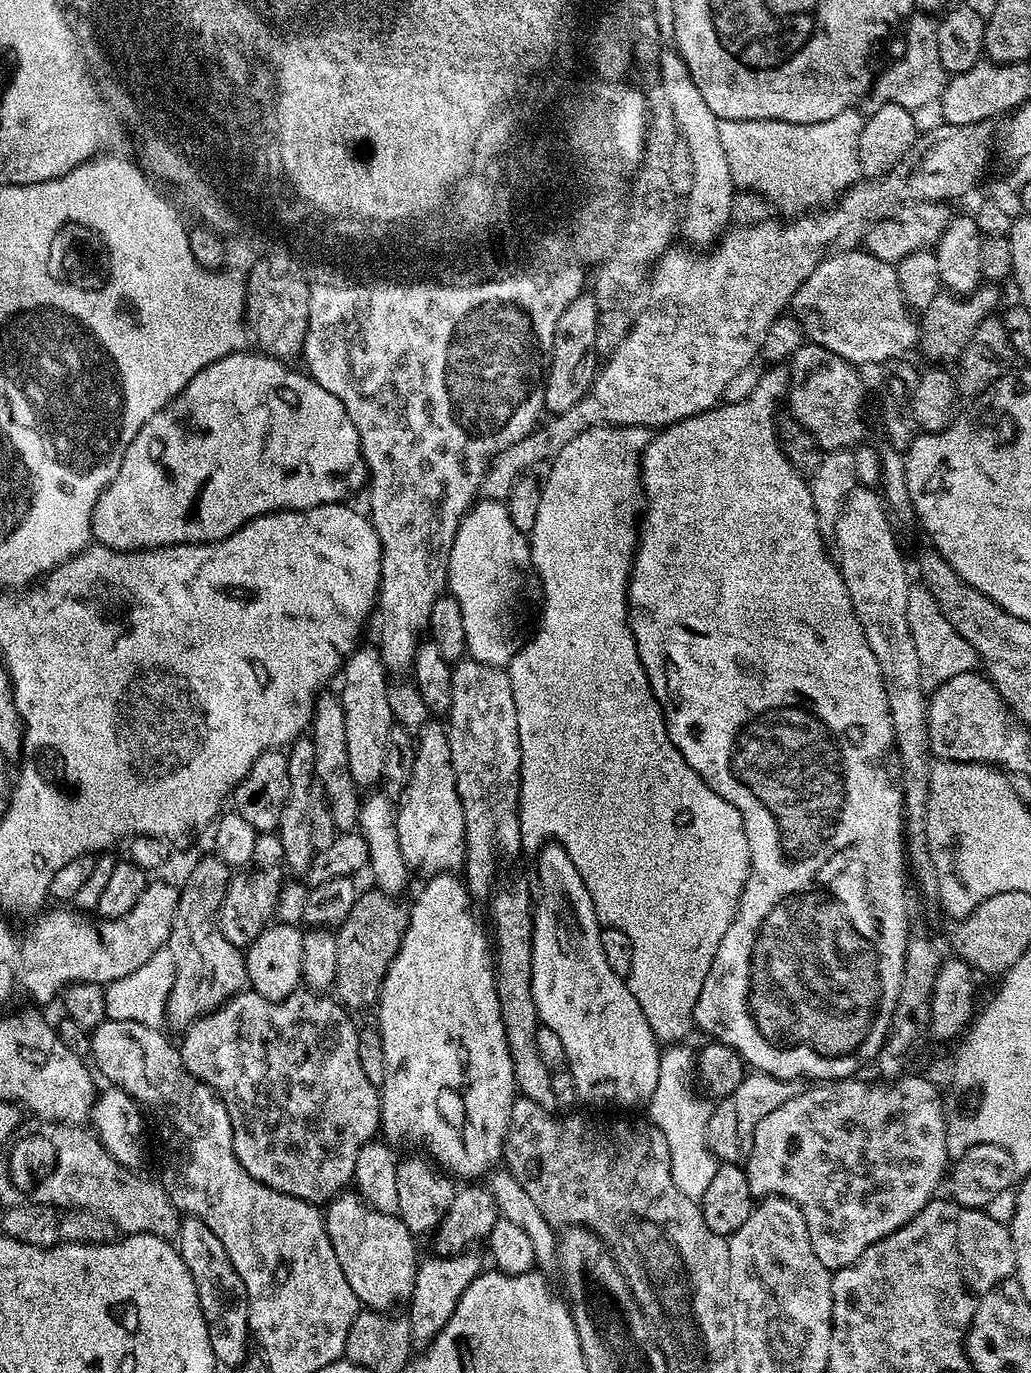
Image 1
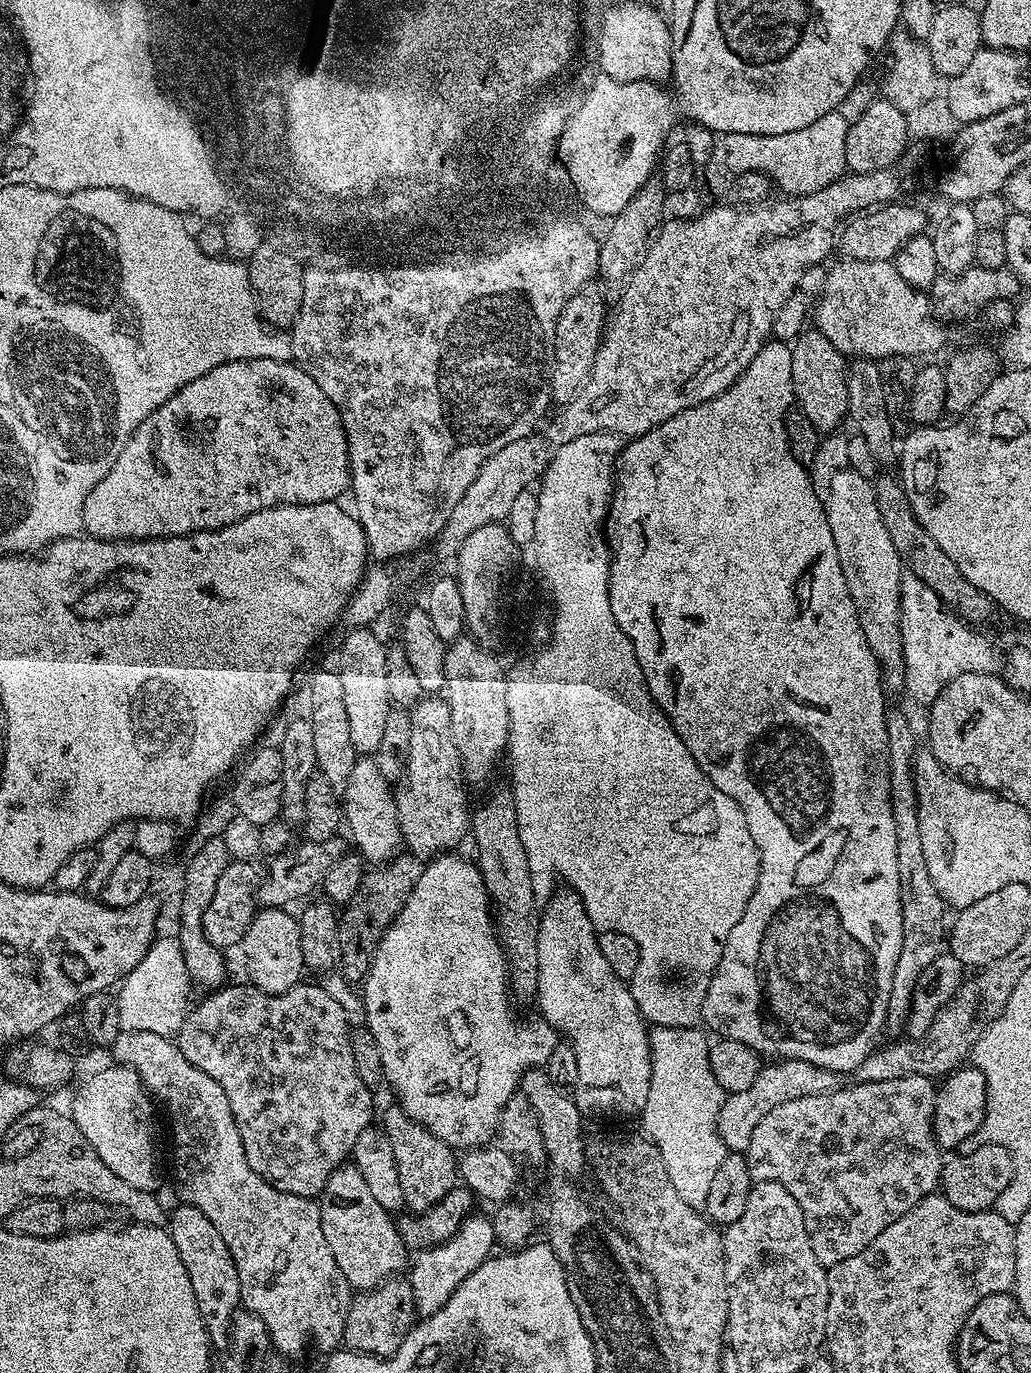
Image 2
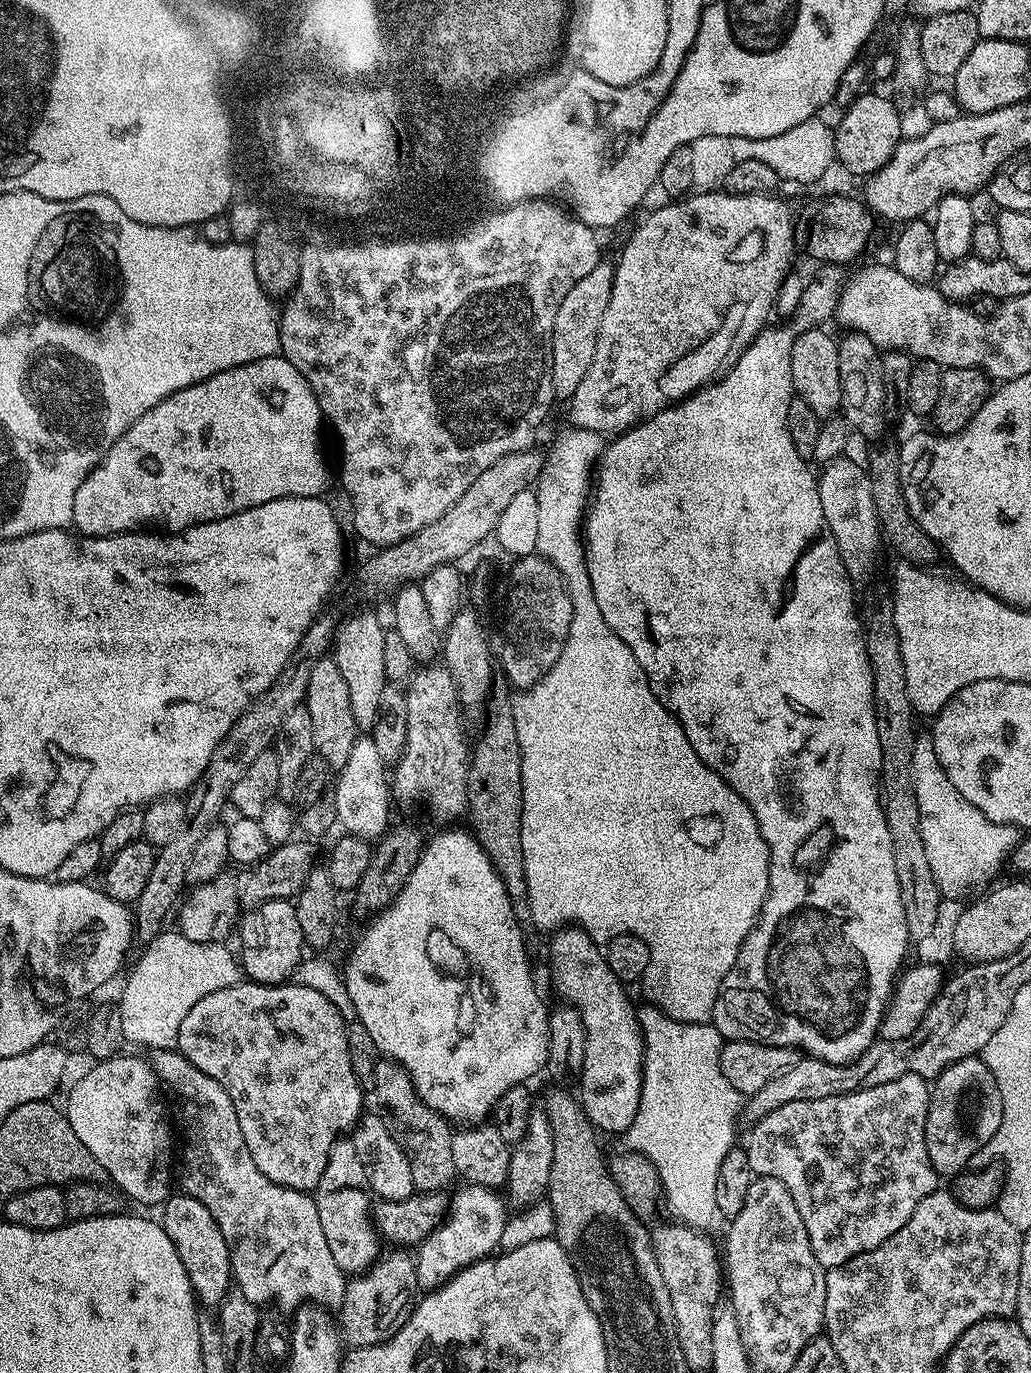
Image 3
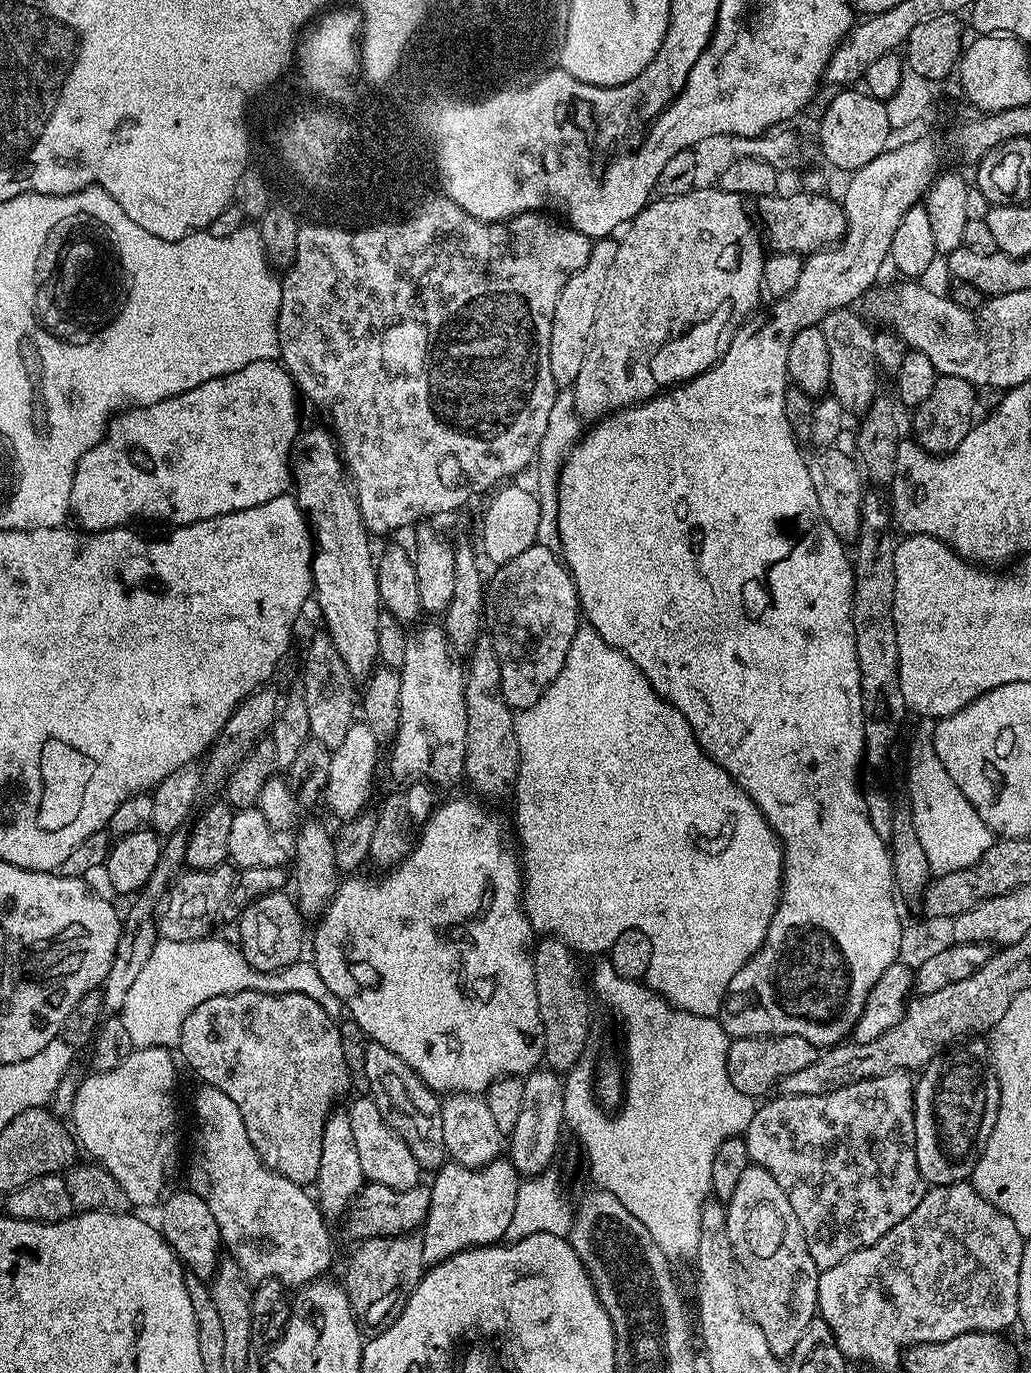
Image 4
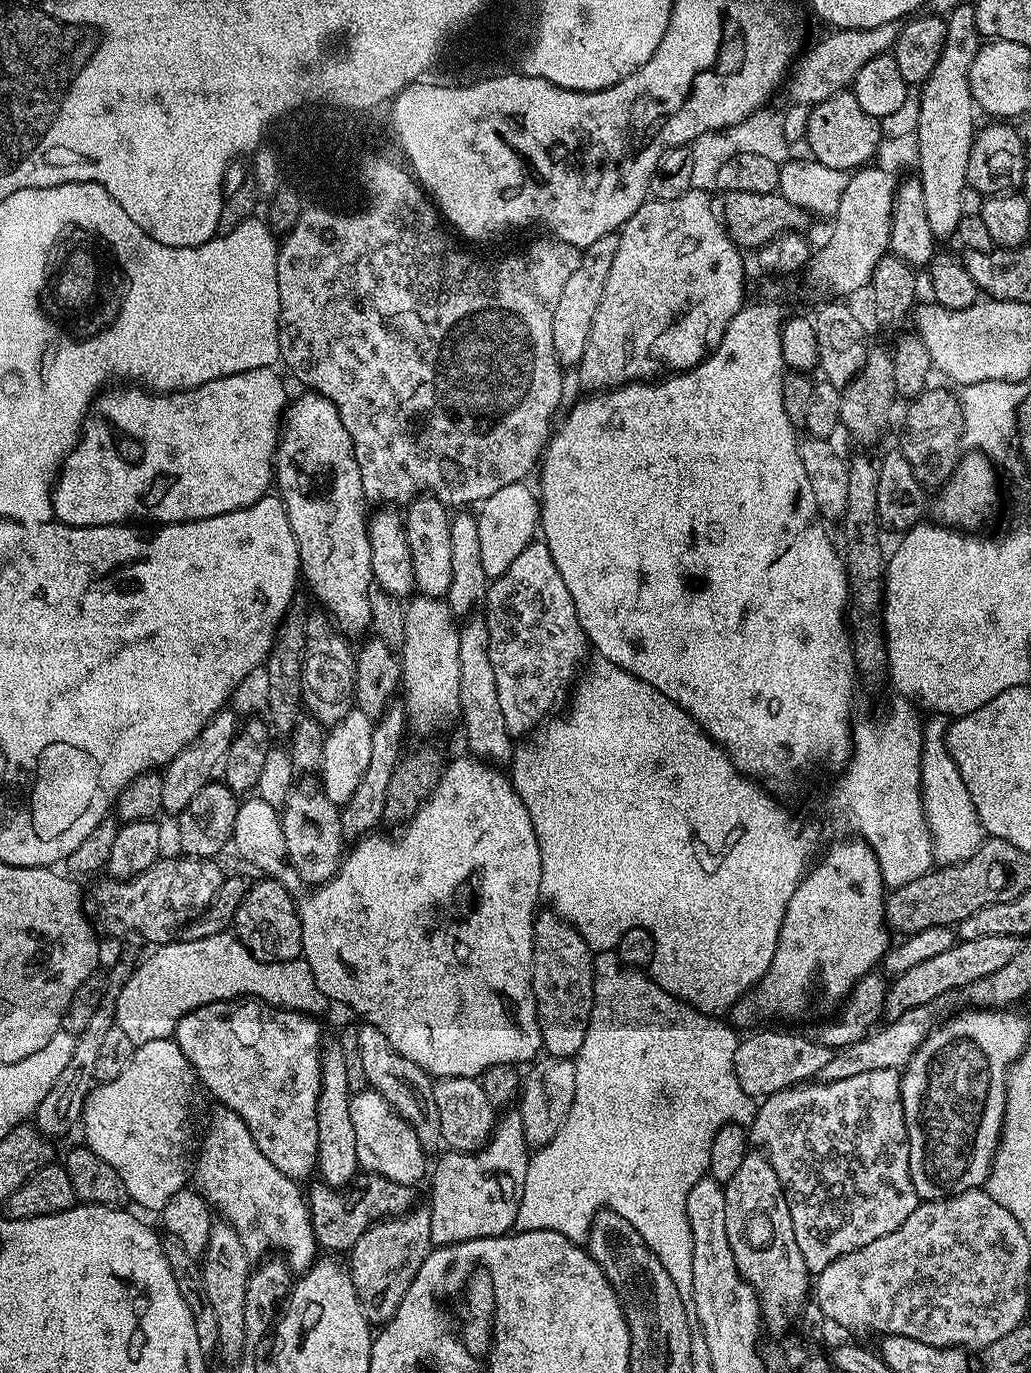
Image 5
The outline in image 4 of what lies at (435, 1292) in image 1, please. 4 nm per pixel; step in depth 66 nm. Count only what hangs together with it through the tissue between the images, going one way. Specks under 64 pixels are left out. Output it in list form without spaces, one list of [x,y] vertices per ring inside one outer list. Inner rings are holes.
[[[501,1158],[480,1168],[448,1162],[433,1176],[436,1177],[430,1180],[430,1210],[420,1239],[425,1265],[440,1264],[459,1252],[487,1248],[504,1240],[522,1183],[511,1159]]]

